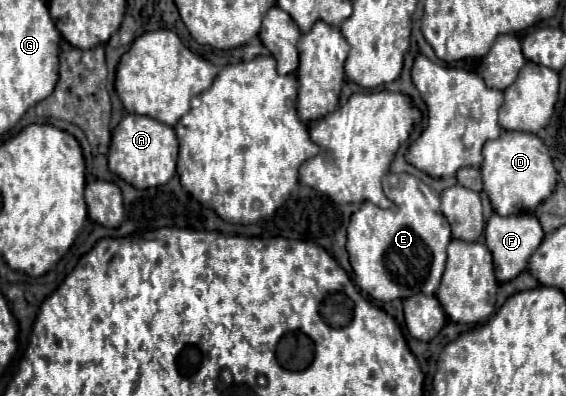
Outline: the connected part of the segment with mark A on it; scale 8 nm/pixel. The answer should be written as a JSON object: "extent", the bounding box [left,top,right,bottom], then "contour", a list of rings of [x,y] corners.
{"extent":[109,114,179,190],"contour":[[[127,114],[113,132],[109,148],[109,168],[131,186],[145,190],[167,184],[175,176],[177,154],[179,154],[179,142],[171,126],[157,122],[149,116]]]}

